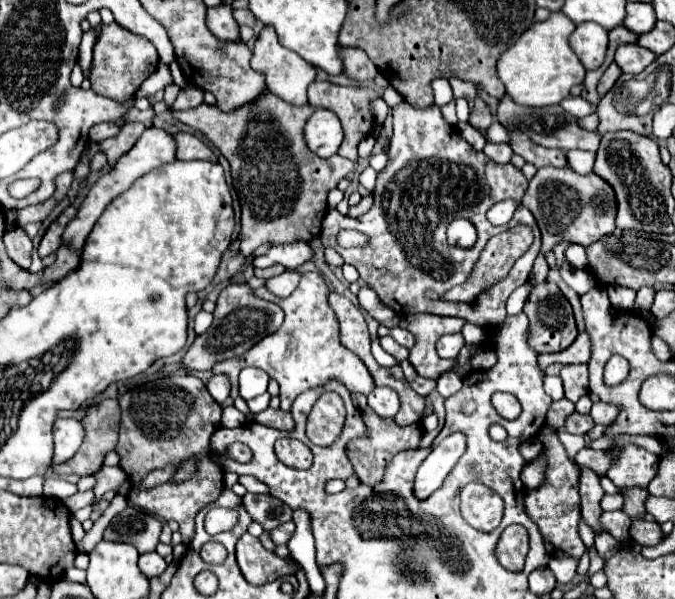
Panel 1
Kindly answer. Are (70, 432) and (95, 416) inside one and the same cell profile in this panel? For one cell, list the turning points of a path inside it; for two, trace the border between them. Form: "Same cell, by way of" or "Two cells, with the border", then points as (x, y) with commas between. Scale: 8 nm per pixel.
Two cells, with the border (53, 466), (69, 461), (78, 452), (78, 449), (80, 448), (80, 445), (82, 445), (85, 437), (85, 429), (82, 427), (80, 421)

